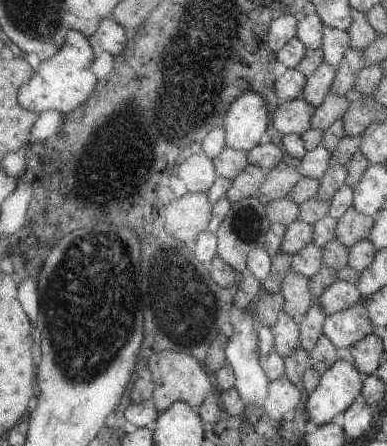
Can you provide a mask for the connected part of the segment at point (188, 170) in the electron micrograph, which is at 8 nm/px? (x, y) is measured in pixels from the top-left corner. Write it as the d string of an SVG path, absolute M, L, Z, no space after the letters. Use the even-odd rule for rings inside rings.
M201 153L187 157L179 163L179 179L183 181L186 192L206 192L217 179L212 160Z

